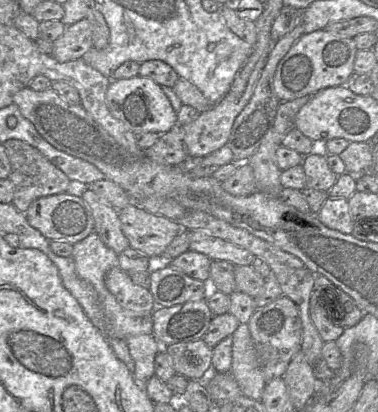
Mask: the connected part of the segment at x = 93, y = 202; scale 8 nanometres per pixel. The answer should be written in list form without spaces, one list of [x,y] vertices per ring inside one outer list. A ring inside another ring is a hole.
[[[89,187],[82,195],[82,199],[91,209],[94,220],[94,232],[102,242],[116,254],[120,254],[129,247],[129,241],[125,237],[119,219],[119,211],[106,203]]]

